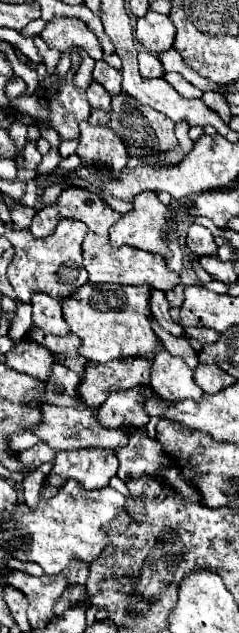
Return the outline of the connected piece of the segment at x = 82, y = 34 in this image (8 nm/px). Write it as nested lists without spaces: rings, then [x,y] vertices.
[[[69,16],[51,18],[51,22],[47,22],[47,26],[43,28],[41,38],[49,48],[71,52],[73,46],[83,46],[91,58],[99,60],[103,56],[97,36],[79,18],[69,18]]]

